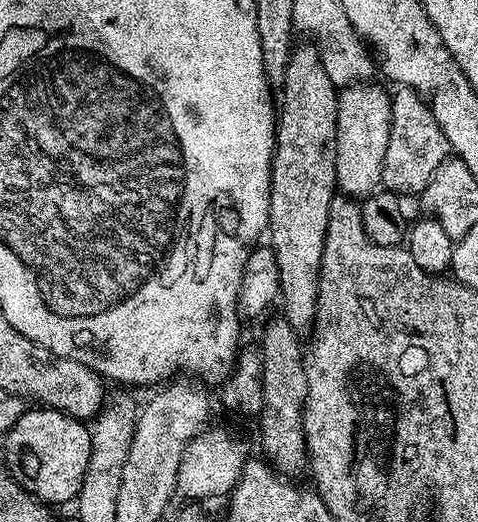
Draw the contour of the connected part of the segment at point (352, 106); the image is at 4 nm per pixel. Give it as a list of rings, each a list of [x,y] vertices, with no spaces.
[[[378,86],[341,87],[336,130],[337,189],[355,200],[365,199],[382,186],[384,152],[388,152],[390,135],[390,99],[391,95]]]

